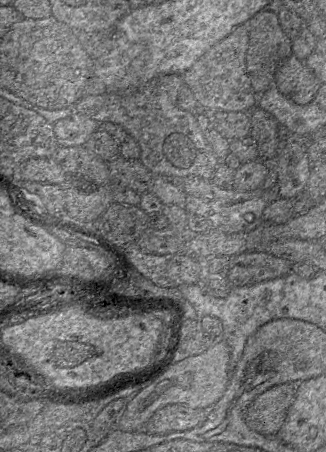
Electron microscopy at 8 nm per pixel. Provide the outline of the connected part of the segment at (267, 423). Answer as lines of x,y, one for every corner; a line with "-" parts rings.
296,384
276,385
258,395
245,412
249,428
265,436
276,436
295,398

